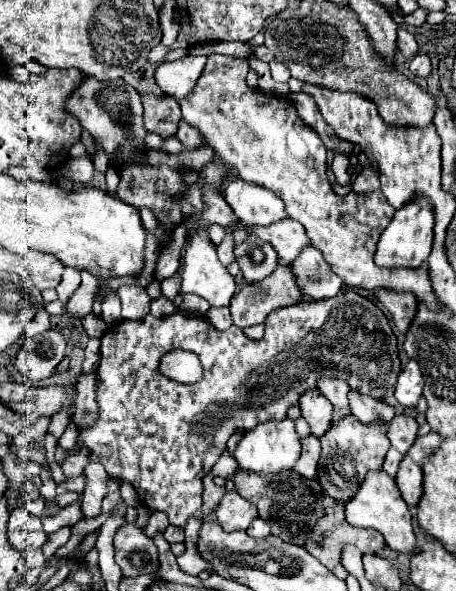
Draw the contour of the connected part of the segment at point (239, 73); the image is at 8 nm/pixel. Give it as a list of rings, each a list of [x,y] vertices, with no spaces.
[[[208,55],[206,67],[194,85],[194,91],[190,95],[182,97],[178,103],[182,107],[182,119],[196,127],[204,141],[216,151],[216,155],[236,171],[238,177],[242,177],[248,183],[262,185],[276,193],[286,207],[286,215],[300,221],[310,245],[322,251],[324,259],[338,271],[340,279],[346,285],[352,287],[362,287],[362,289],[376,289],[376,287],[386,287],[394,289],[398,293],[412,293],[418,295],[418,299],[426,301],[430,309],[440,307],[440,303],[432,297],[432,287],[428,279],[428,267],[422,265],[418,269],[384,269],[374,263],[374,251],[376,243],[382,235],[382,231],[388,227],[388,221],[396,213],[384,199],[380,191],[368,191],[368,193],[348,193],[344,197],[338,197],[324,171],[326,171],[326,147],[322,139],[304,125],[304,121],[298,117],[296,107],[290,99],[276,97],[276,95],[266,95],[260,89],[250,89],[246,85],[246,73],[248,73],[248,63],[238,57],[220,57],[220,55]]]

